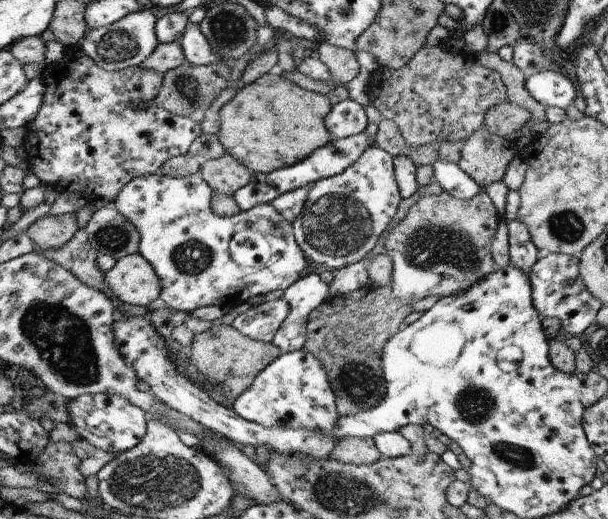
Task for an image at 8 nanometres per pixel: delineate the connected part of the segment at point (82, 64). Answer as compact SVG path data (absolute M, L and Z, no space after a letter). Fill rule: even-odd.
M65 49L65 55L57 64L49 64L42 75L44 85L43 100L35 119L31 121L26 127L26 135L23 139L21 148L25 153L26 163L29 171L39 180L40 183L49 187L54 187L58 191L81 193L88 201L105 201L113 202L119 191L134 178L144 177L145 175L152 175L159 173L161 165L168 161L171 157L181 156L188 153L191 143L200 137L203 133L199 122L193 122L188 118L173 116L162 108L156 107L153 104L153 99L157 96L161 88L162 78L156 72L150 70L141 70L139 67L126 68L120 71L107 72L95 66L86 55L84 57L75 57L73 49ZM136 102L143 104L142 109L135 109L132 107Z

